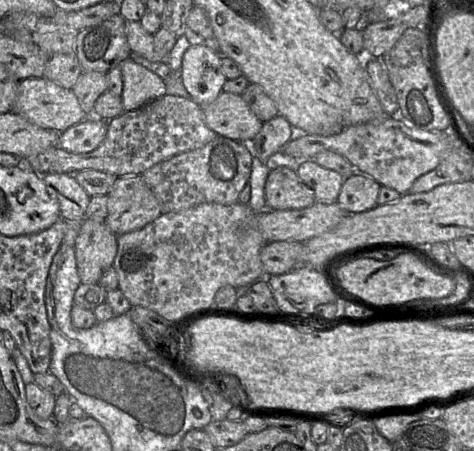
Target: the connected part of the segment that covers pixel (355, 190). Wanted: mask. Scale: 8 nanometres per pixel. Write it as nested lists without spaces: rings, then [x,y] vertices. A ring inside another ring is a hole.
[[[355,172],[344,178],[337,203],[346,212],[360,213],[373,209],[381,185],[368,175]]]

